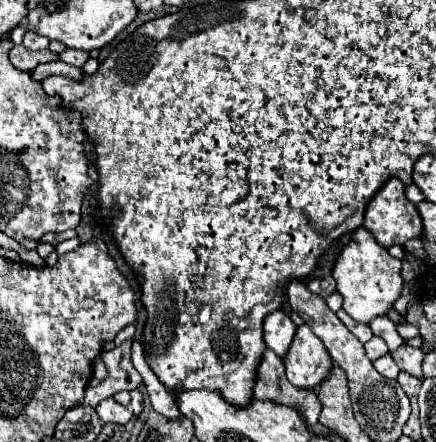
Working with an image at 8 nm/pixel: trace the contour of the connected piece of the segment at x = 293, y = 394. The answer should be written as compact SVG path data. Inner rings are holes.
M269 348L265 350L257 366L253 396L259 400L271 400L277 404L299 406L303 410L305 420L311 426L317 424L317 418L321 414L321 402L317 394L313 390L303 390L303 388L293 386L285 376L283 360Z

